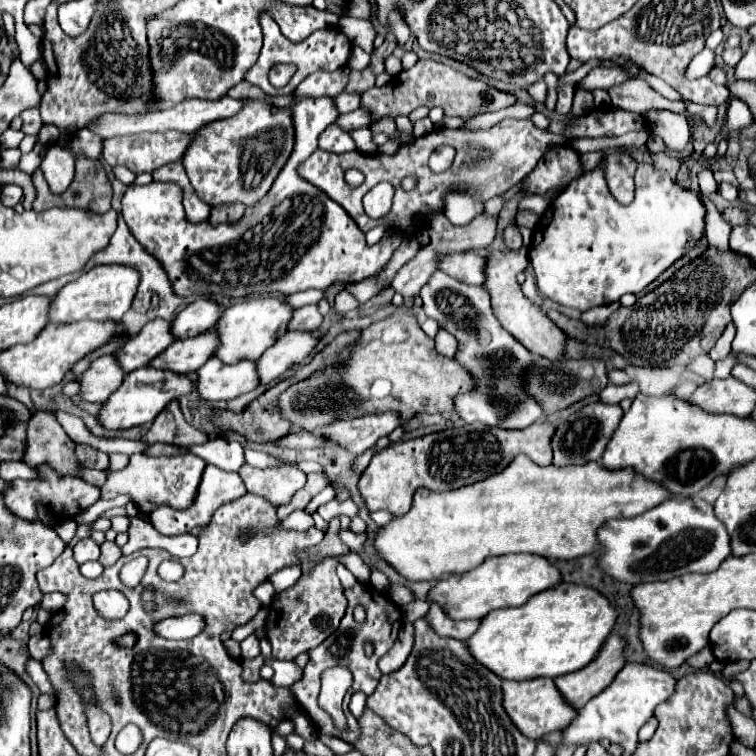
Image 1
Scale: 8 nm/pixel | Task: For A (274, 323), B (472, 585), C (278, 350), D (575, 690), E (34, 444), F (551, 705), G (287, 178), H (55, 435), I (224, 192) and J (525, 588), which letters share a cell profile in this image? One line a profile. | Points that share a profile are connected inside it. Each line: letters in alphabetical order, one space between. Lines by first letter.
A
B J
C
D
E H
F
G
I

